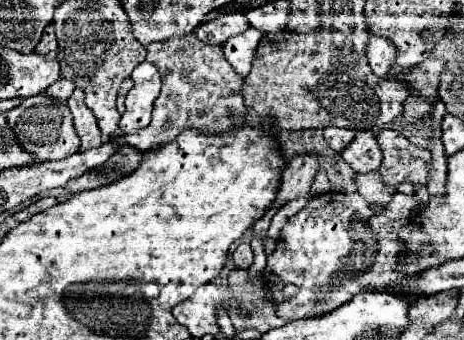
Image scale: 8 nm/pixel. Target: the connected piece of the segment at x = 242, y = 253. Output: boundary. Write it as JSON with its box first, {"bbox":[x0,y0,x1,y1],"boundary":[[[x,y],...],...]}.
{"bbox":[233,243,253,267],"boundary":[[[241,243],[233,251],[233,263],[235,263],[235,267],[251,267],[251,263],[253,263],[253,251],[251,251],[249,243]]]}

